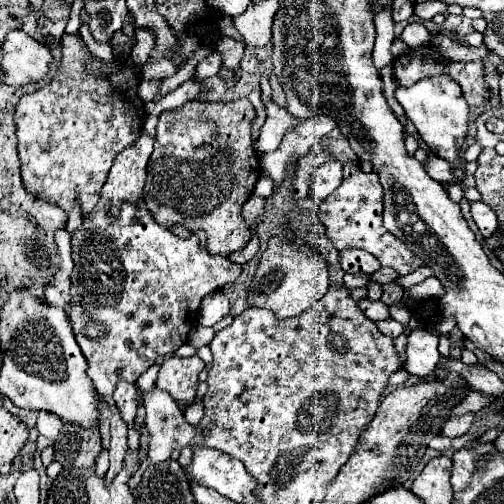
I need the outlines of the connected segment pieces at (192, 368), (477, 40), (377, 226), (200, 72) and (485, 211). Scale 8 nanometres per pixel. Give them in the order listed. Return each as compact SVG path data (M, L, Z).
M172 355L164 359L164 363L160 365L156 387L170 393L176 403L188 407L196 401L196 385L202 369L204 369L204 361L200 357L182 359Z
M477 31L467 35L461 35L453 32L453 35L457 39L462 40L466 46L479 47L483 45L483 34L478 33Z
M344 163L342 185L320 205L320 219L326 225L326 237L334 243L336 249L366 249L380 261L382 267L392 267L400 277L404 277L422 267L422 259L410 251L402 251L400 239L390 235L382 225L382 197L384 191L376 173L362 173L358 163Z
M212 51L206 55L206 59L202 59L196 67L196 79L206 79L212 75L218 75L218 71L222 69L222 55L218 51Z
M472 203L472 218L482 236L487 239L498 227L496 213L486 205L486 203Z

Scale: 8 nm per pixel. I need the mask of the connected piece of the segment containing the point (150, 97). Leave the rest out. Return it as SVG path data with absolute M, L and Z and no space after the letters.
M152 79L152 81L142 81L140 83L140 97L148 103L148 101L154 101L154 97L158 95L158 89L160 89L160 83L162 79Z

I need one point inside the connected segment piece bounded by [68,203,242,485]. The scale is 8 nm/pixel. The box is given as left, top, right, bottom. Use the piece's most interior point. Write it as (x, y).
(135, 293)

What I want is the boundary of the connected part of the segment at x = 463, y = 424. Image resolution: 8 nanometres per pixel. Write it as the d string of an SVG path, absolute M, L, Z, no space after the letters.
M468 413L468 415L462 415L462 417L452 417L452 419L448 419L448 421L444 423L440 435L450 437L450 439L460 437L460 435L468 433L468 429L470 429L470 425L472 425L472 419L474 419L474 413Z

